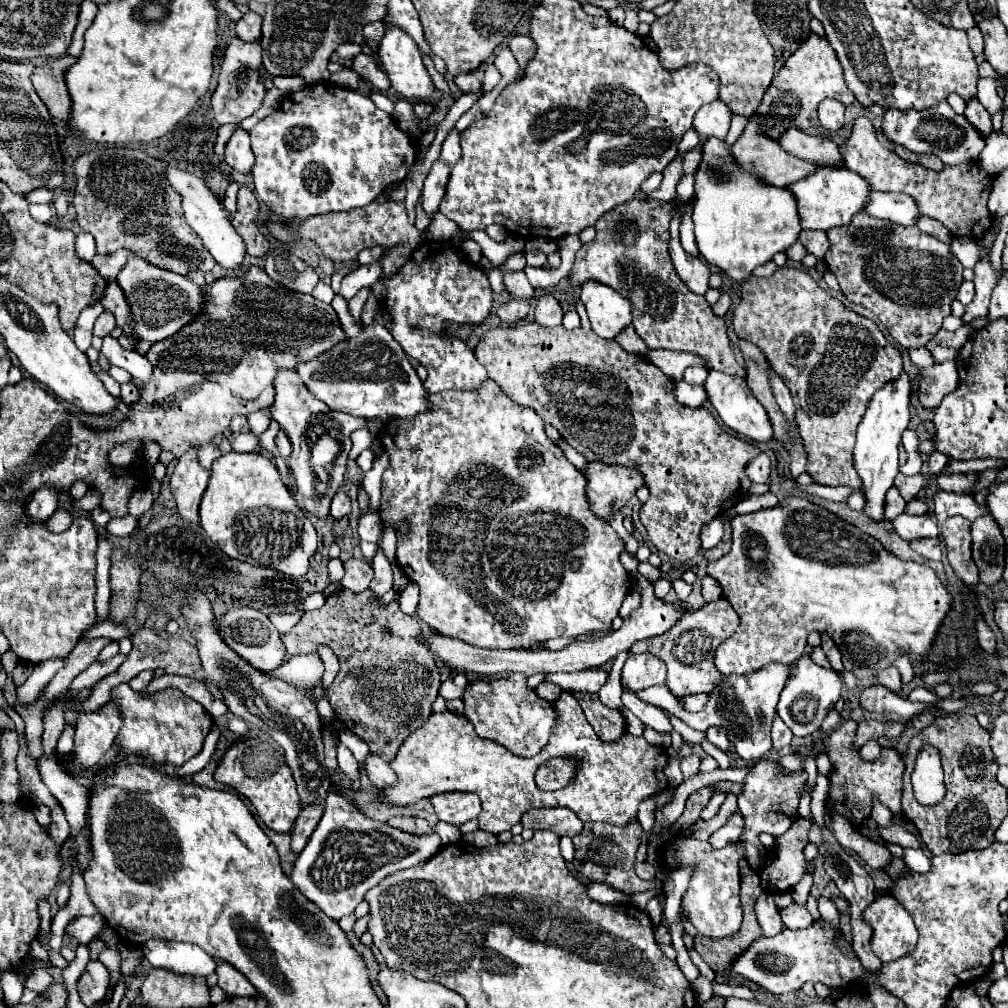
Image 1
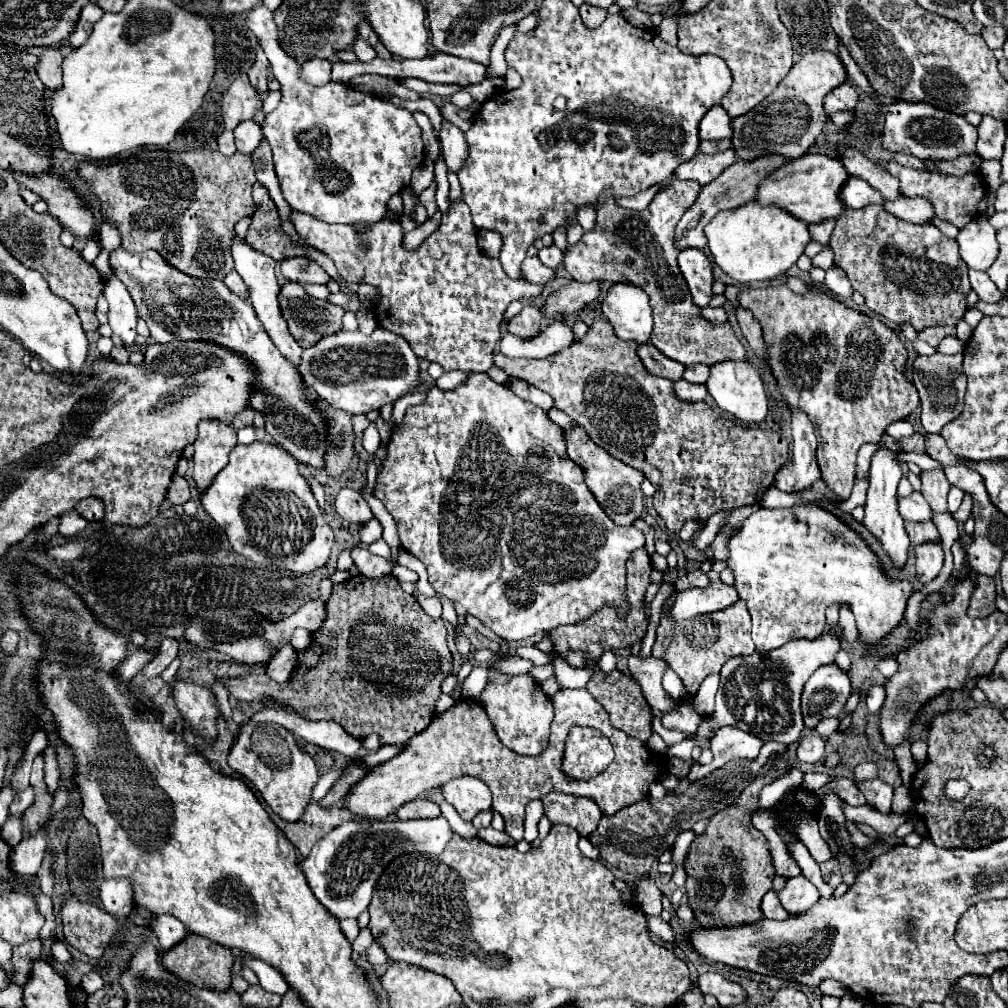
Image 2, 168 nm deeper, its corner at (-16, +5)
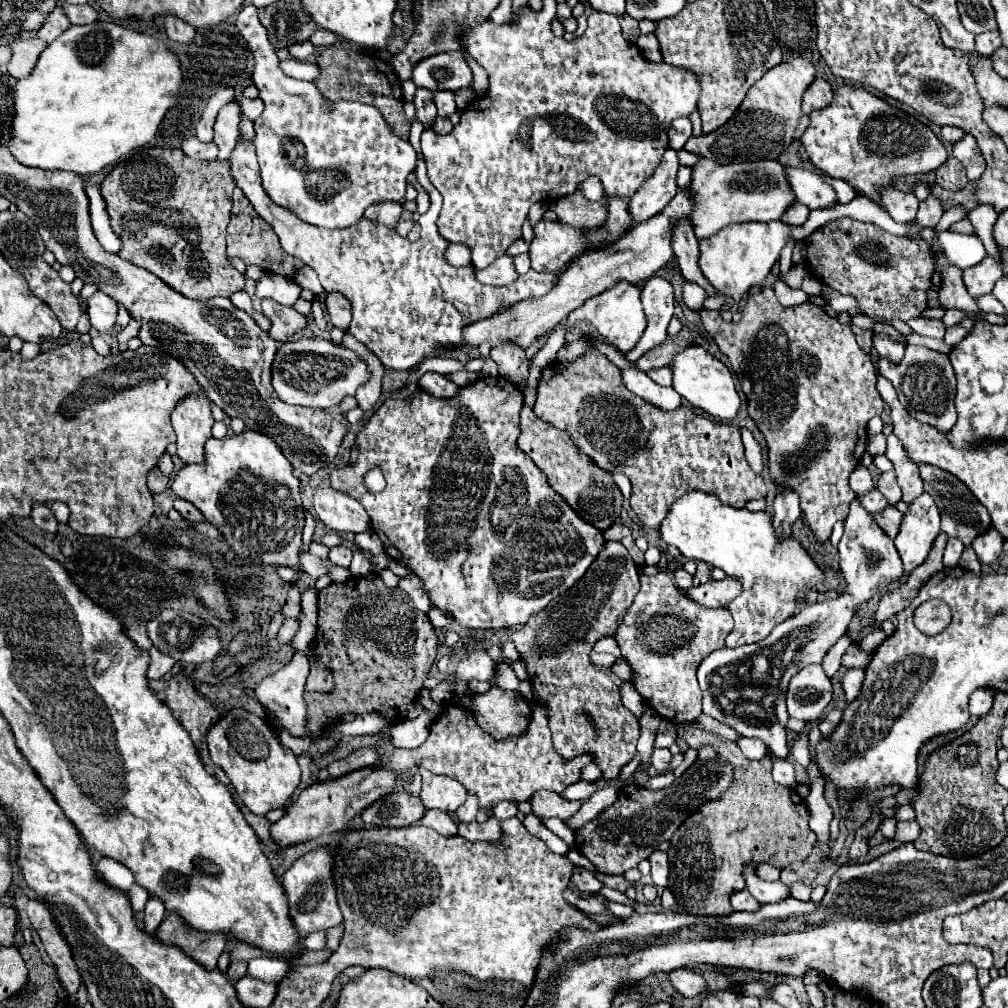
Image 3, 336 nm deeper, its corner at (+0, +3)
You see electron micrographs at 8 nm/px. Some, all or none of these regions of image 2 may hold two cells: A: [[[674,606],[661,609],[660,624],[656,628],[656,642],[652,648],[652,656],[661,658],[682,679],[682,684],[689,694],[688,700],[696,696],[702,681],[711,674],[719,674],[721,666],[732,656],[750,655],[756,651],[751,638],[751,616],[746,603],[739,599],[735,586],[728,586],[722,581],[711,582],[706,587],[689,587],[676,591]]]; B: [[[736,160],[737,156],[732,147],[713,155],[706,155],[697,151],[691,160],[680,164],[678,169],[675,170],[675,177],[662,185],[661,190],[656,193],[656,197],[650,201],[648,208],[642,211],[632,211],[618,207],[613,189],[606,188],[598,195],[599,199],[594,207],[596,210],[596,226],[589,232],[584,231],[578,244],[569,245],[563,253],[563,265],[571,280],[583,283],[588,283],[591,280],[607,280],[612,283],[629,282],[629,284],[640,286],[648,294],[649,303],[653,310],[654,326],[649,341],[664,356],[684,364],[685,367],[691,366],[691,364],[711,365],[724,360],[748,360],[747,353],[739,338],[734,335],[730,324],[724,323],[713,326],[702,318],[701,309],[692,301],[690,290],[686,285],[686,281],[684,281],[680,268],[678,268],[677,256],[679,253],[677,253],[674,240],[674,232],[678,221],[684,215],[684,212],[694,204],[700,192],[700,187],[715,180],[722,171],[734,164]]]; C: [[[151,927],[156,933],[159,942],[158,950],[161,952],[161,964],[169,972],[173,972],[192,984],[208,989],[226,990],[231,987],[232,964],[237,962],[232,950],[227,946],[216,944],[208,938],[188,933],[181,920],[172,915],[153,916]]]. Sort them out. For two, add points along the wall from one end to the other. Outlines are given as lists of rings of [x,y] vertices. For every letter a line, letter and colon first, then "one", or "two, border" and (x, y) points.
A: two, border (738, 599), (723, 609), (682, 620), (674, 618), (667, 608)
B: two, border (675, 177), (692, 179), (701, 185)
C: two, border (189, 933), (174, 946), (161, 952)

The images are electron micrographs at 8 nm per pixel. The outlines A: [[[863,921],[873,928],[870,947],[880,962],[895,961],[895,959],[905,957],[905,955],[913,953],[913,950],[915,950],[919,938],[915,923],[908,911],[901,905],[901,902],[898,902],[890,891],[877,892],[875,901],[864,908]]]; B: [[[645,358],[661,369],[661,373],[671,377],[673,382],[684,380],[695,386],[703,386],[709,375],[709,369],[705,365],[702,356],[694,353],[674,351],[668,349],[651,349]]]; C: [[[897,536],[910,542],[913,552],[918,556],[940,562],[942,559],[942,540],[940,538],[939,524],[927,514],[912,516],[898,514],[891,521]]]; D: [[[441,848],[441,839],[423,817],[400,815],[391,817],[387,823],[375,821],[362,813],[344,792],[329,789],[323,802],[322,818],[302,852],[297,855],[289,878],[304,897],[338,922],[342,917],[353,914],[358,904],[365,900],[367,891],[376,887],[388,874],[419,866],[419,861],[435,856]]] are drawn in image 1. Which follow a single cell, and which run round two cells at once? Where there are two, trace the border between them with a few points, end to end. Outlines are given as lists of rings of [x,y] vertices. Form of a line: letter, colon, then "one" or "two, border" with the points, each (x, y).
A: one
B: two, border (707, 369), (704, 366), (690, 365), (683, 372), (683, 379)
C: two, border (939, 537), (917, 538), (910, 542)
D: two, border (386, 823), (405, 832), (419, 834), (433, 832)

